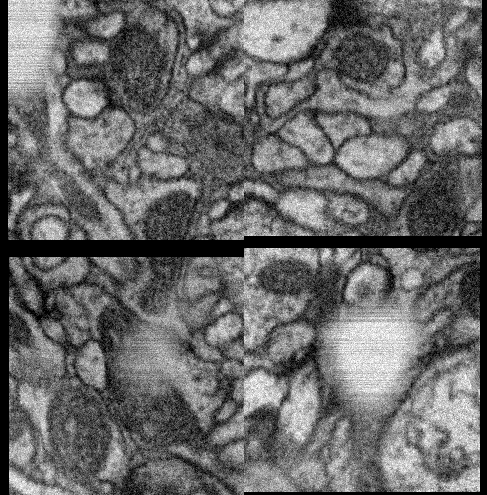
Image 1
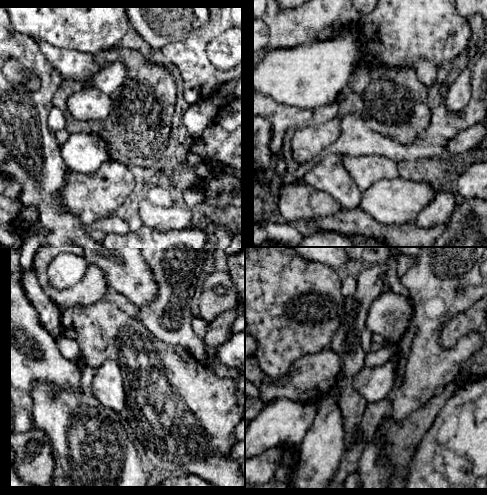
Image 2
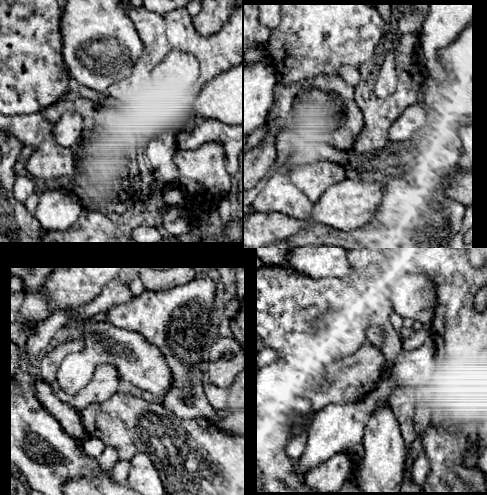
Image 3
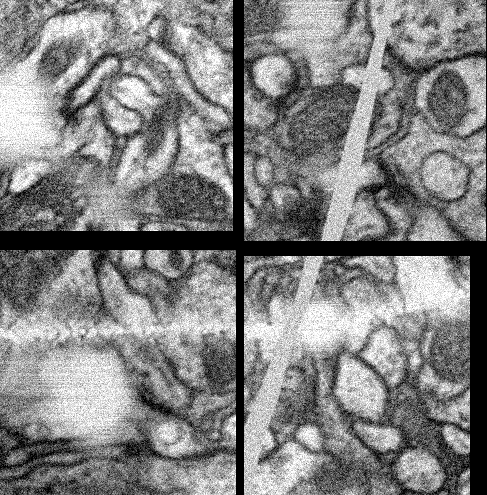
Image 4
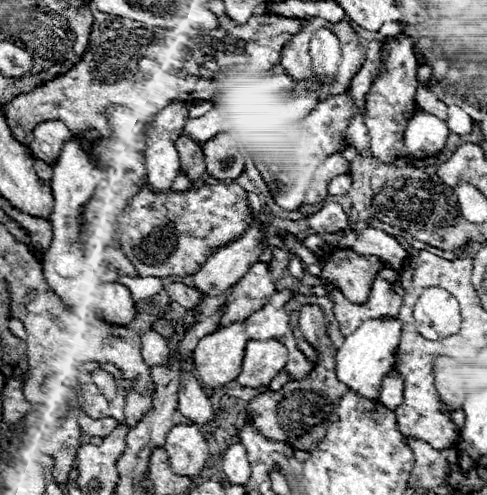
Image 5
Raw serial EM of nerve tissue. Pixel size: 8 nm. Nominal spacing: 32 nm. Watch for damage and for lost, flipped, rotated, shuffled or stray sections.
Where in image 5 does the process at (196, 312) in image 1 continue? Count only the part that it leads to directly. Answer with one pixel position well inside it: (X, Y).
(192, 165)

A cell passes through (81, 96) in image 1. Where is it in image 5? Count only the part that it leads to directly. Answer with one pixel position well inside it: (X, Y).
(424, 134)

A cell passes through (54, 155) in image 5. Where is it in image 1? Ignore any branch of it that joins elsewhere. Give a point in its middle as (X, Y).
(242, 455)

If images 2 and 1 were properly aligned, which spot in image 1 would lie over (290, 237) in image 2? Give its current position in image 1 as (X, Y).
(263, 192)

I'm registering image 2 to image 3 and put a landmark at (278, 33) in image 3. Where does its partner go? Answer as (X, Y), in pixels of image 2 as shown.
(369, 18)

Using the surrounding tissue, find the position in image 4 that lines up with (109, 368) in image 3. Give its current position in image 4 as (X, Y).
(137, 123)

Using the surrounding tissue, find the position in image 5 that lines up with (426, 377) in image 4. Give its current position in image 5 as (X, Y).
(268, 401)

